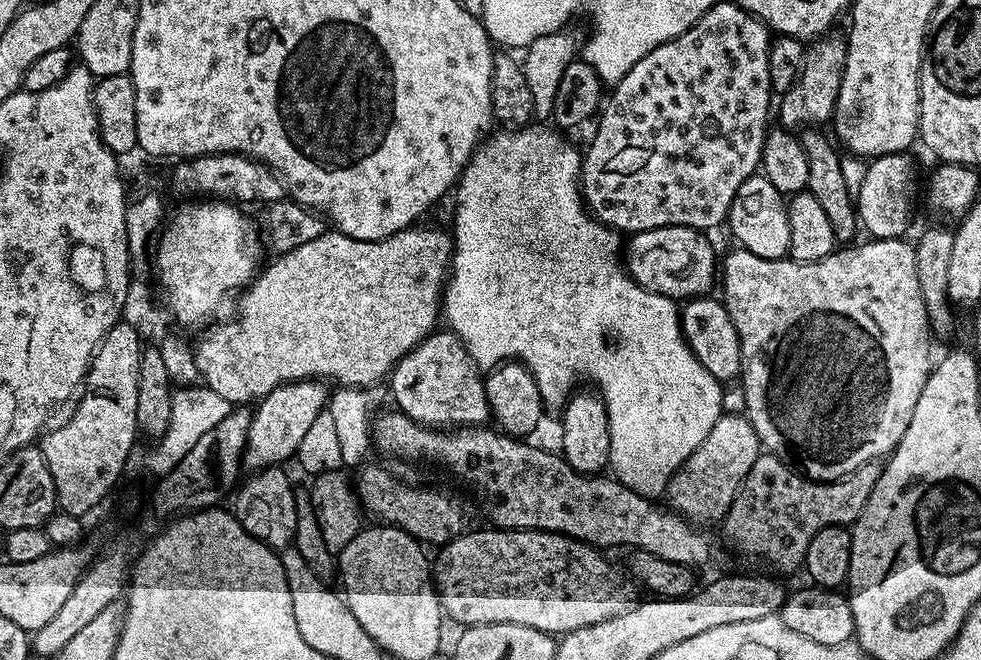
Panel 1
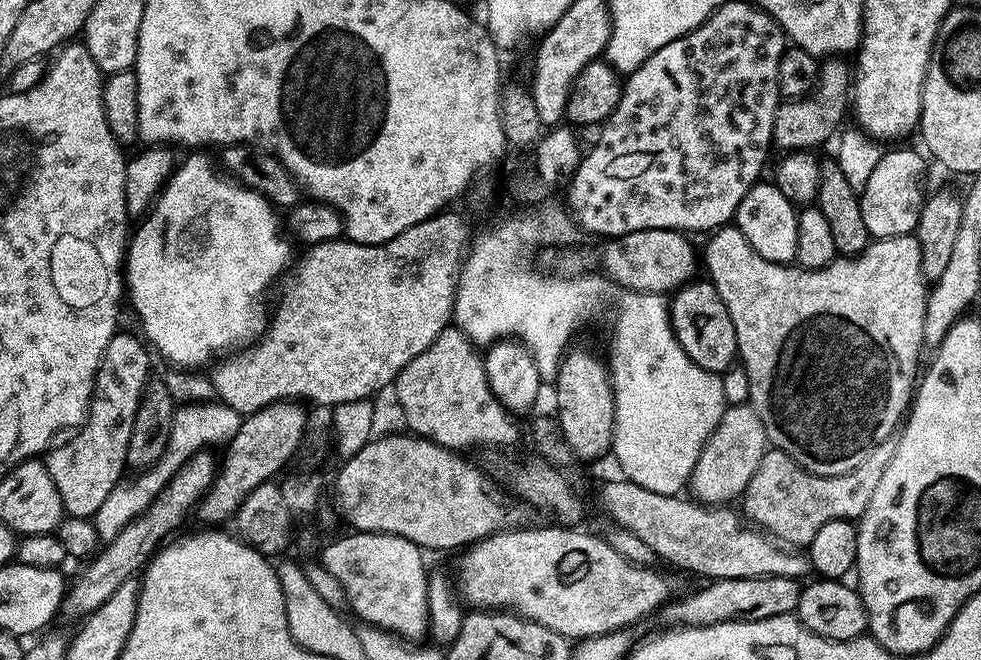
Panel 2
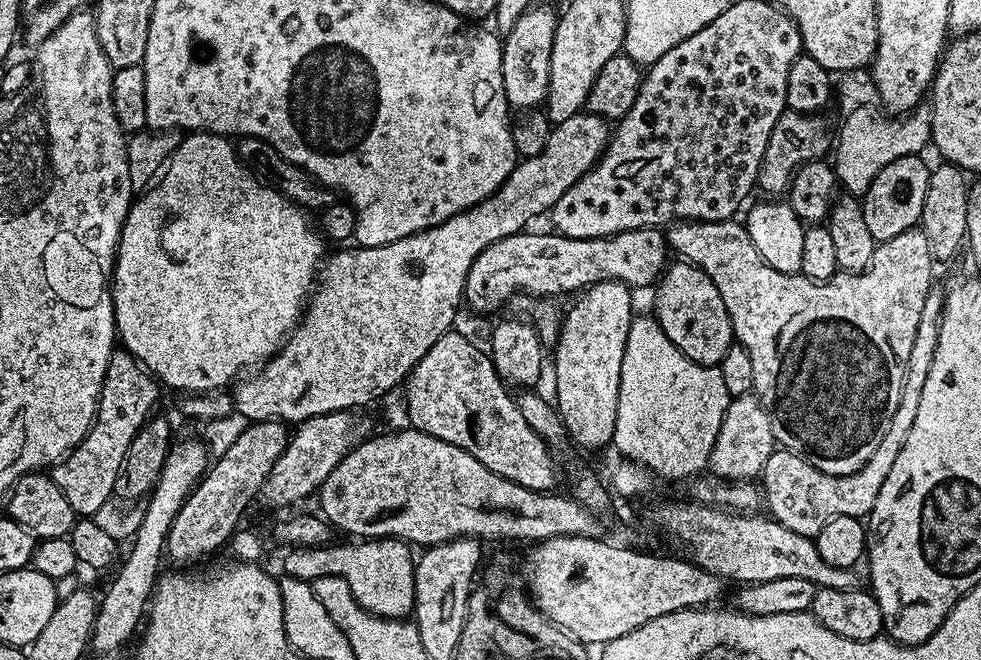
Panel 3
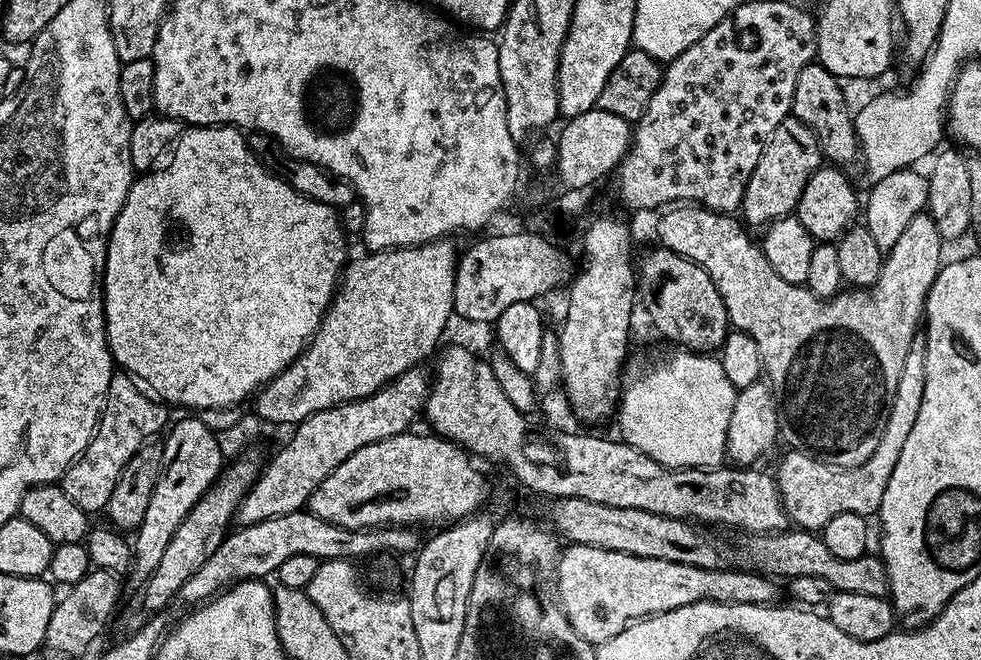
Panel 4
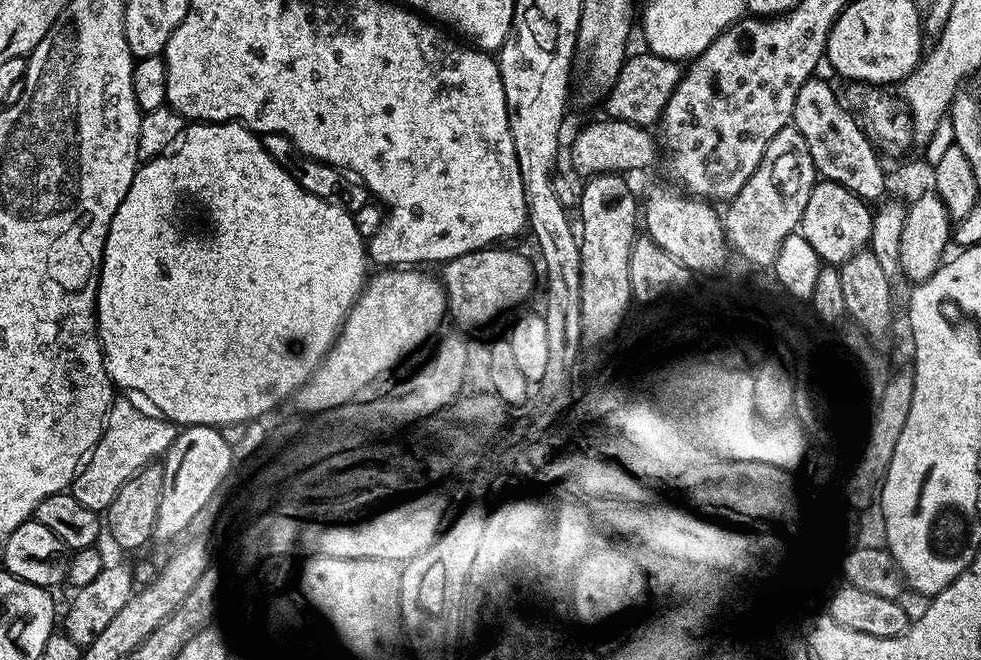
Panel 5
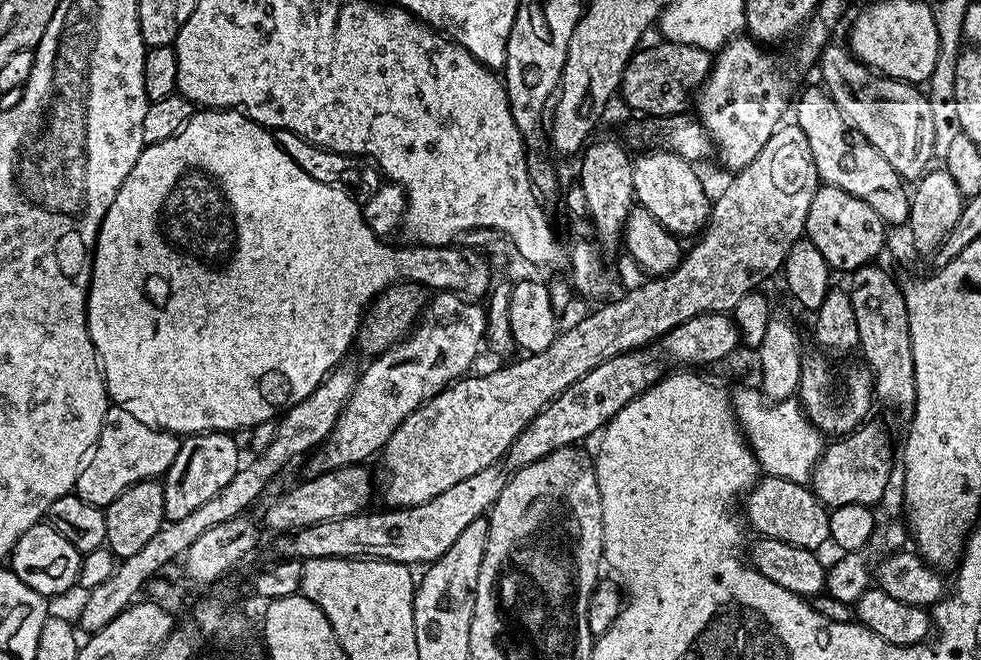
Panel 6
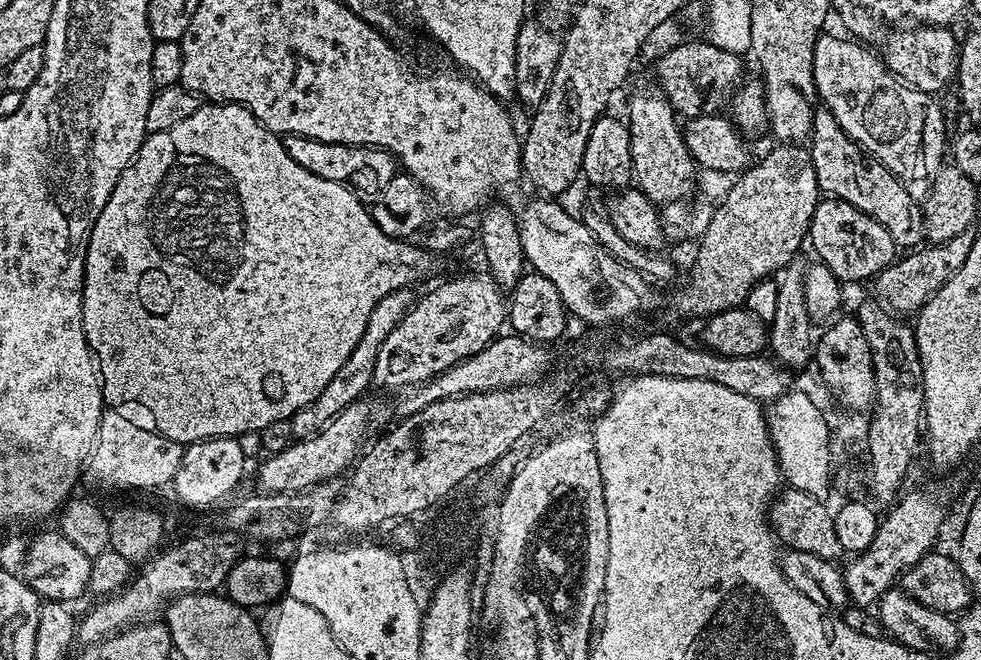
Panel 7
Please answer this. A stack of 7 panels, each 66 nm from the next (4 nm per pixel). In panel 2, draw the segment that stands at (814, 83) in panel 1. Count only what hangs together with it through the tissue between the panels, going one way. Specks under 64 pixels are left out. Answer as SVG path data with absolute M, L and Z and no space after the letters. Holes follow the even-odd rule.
M828 58L819 65L816 75L816 84L807 96L801 96L798 100L784 100L780 108L774 114L774 130L772 131L772 143L781 153L803 152L805 150L819 149L819 144L824 144L828 139L835 137L841 131L840 123L850 112L850 89L854 83L850 75L850 64L844 58Z

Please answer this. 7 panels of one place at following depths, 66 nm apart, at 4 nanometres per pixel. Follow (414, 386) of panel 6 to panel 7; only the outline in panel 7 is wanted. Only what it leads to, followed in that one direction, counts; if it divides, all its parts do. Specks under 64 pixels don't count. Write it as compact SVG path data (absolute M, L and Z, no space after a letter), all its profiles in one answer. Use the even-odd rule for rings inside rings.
M481 270L477 276L460 276L457 280L448 280L437 288L432 288L424 297L417 299L408 313L400 319L398 326L390 330L382 350L378 350L378 362L374 362L374 384L380 388L404 388L427 384L438 374L450 370L450 366L460 364L466 358L478 354L497 336L501 335L506 324L506 296L499 286Z

